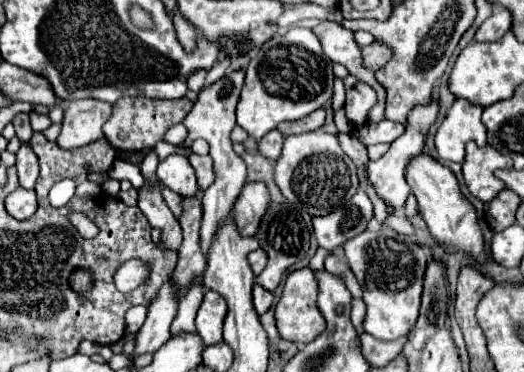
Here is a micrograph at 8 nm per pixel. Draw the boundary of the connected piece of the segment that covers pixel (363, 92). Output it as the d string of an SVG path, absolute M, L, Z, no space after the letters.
M352 76L344 78L344 86L346 86L346 106L344 106L346 114L354 126L362 126L366 122L368 110L376 102L376 92Z

